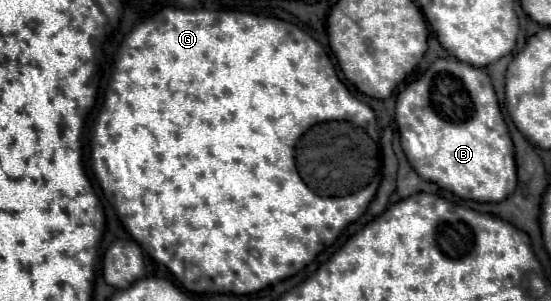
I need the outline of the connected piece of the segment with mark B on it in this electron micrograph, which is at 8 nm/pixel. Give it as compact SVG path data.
M438 58L416 82L408 84L398 94L396 124L404 154L408 142L406 158L410 166L424 180L436 182L440 188L454 192L462 199L476 202L502 202L514 192L516 188L514 144L500 114L492 82L482 68L466 66L466 62L458 62L456 58Z

